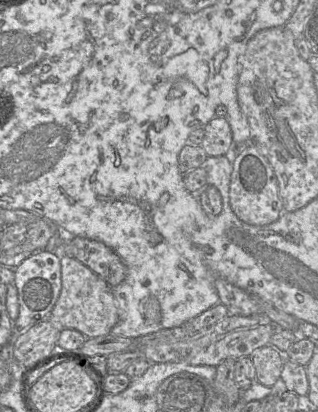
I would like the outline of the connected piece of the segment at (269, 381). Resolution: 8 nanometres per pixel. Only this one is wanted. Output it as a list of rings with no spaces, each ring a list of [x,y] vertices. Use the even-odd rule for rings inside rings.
[[[271,345],[256,350],[251,356],[253,361],[257,381],[273,388],[281,378],[281,372],[286,361],[283,353]]]

